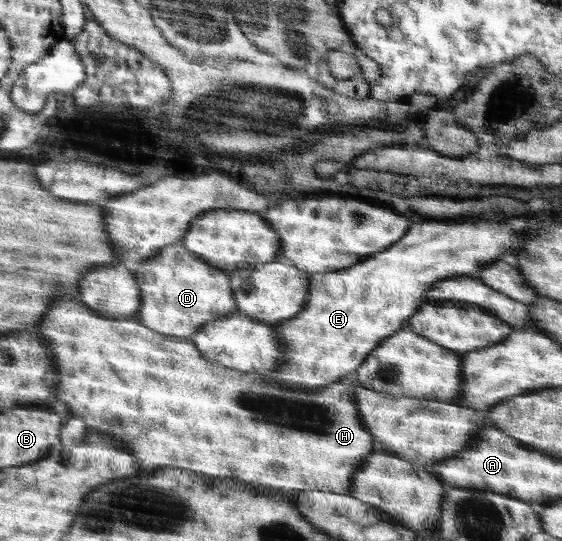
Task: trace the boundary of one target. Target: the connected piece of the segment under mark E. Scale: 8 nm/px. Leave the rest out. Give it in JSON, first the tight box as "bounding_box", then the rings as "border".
{"bounding_box":[269,218,536,391],"border":[[[512,218],[506,222],[476,220],[468,222],[423,222],[414,224],[396,244],[376,255],[364,259],[362,263],[340,271],[311,273],[310,300],[304,310],[294,319],[282,321],[274,327],[283,336],[286,359],[276,371],[269,372],[274,380],[279,380],[286,389],[314,391],[328,387],[338,380],[355,375],[370,352],[384,339],[400,332],[406,322],[423,306],[424,295],[436,283],[452,277],[478,277],[480,266],[500,258],[500,254],[514,254],[518,248],[516,236],[526,228],[534,226],[536,220]]]}

